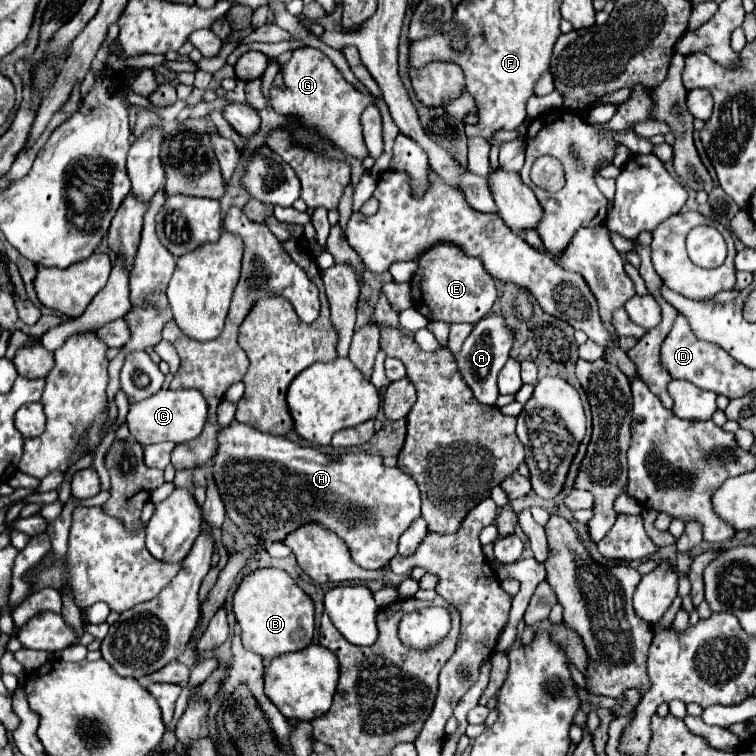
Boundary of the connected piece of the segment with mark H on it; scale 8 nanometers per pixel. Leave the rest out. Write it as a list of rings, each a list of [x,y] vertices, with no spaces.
[[[232,422],[218,432],[218,452],[214,456],[214,480],[230,520],[250,536],[264,540],[284,540],[304,524],[320,524],[338,534],[350,548],[352,558],[366,570],[384,568],[394,556],[400,534],[420,514],[420,490],[412,476],[400,468],[388,468],[382,456],[368,452],[324,454],[310,446],[298,446],[286,438],[264,434],[246,424]]]

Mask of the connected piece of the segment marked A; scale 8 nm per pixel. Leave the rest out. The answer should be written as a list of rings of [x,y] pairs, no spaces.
[[[492,314],[482,318],[472,334],[464,340],[462,348],[458,354],[454,354],[458,372],[462,376],[462,380],[468,384],[468,388],[472,390],[472,394],[476,396],[476,400],[484,406],[494,406],[496,398],[498,398],[498,388],[496,388],[496,376],[502,370],[502,366],[508,360],[508,352],[512,348],[512,334],[508,330],[508,326],[504,324],[502,314]]]

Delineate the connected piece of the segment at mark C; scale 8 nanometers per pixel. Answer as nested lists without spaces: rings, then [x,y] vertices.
[[[194,388],[192,390],[160,390],[158,394],[142,402],[130,404],[126,424],[130,428],[130,434],[144,446],[166,442],[166,440],[174,444],[182,444],[186,440],[194,440],[196,436],[200,436],[208,416],[206,412],[208,412],[206,400]]]

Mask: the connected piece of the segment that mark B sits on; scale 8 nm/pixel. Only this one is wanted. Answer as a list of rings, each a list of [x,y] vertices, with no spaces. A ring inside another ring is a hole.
[[[260,568],[246,574],[234,594],[232,608],[242,630],[244,648],[260,654],[266,660],[278,654],[302,650],[312,642],[314,604],[310,596],[284,570]]]

